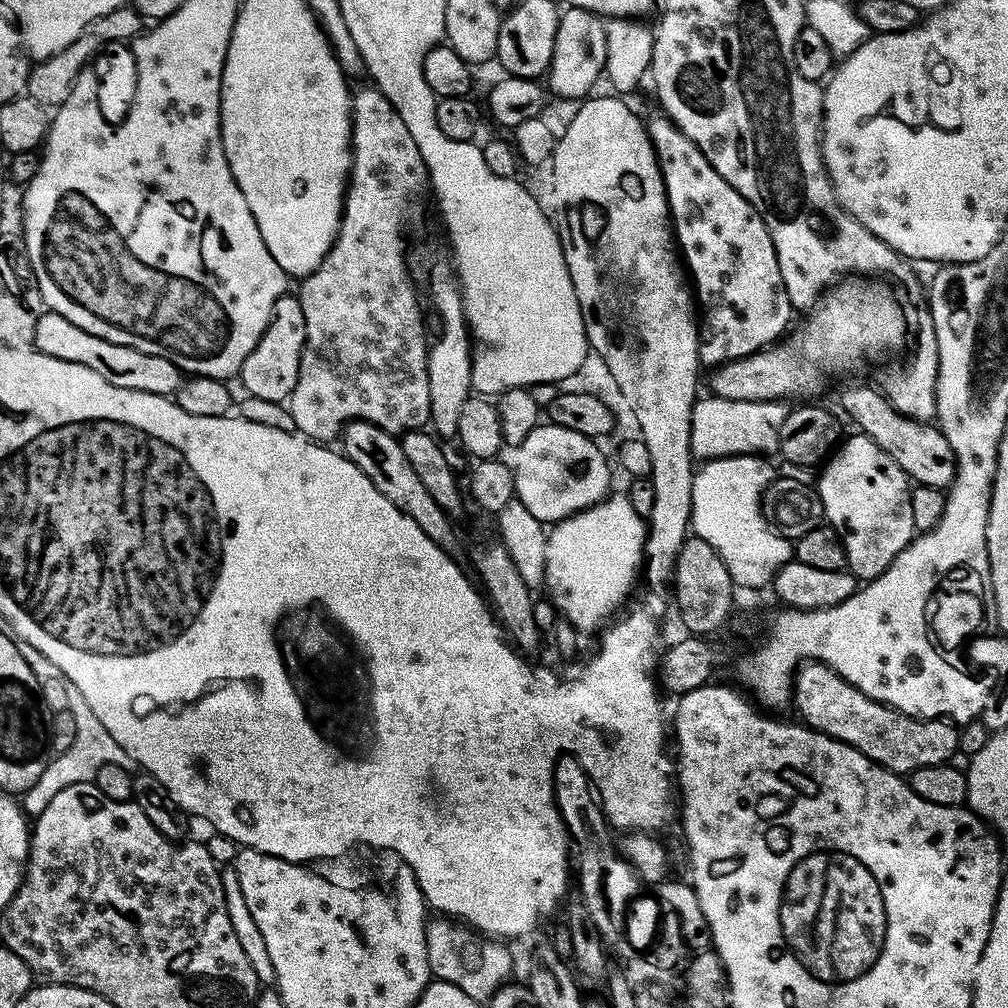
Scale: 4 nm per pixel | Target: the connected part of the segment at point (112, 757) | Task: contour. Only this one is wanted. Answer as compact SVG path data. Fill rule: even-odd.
M69 687L67 693L66 711L74 714L74 726L76 727L74 742L70 745L70 750L55 753L42 770L42 778L38 778L38 782L34 782L34 786L30 786L28 791L23 793L22 807L25 813L32 818L40 816L42 810L46 810L50 798L54 798L54 794L58 794L58 790L66 790L66 786L95 781L98 770L102 770L102 766L113 764L131 769L134 764L130 754L126 754L126 750L122 750L122 746L118 746L118 742L114 742L114 738L110 738L106 726L102 726L102 722L98 722L98 718L94 718L94 710L90 710L90 706L86 706L86 698L82 698L79 690Z

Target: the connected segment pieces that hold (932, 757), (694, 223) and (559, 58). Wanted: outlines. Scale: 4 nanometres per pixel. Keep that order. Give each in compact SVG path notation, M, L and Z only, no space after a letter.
M808 662L797 671L794 677L794 708L800 711L799 719L807 727L835 740L841 740L843 744L866 754L866 758L870 758L875 764L880 764L897 774L911 774L919 768L949 763L953 759L951 756L956 756L959 749L960 733L947 719L918 720L915 716L907 716L898 710L887 708L885 704L866 698L862 690L847 684L840 677L840 673L824 664Z
M657 114L647 117L646 127L656 151L660 172L664 176L664 189L668 195L668 210L674 236L687 271L690 276L692 271L692 276L696 279L695 295L699 303L700 300L704 303L701 361L708 363L709 360L710 363L716 364L715 366L720 366L725 362L743 360L767 349L771 340L776 340L783 334L788 319L794 315L792 303L784 289L782 274L778 270L778 258L768 227L756 207L746 202L746 198L742 198L742 194L738 194L738 190L734 190L734 186L730 186L730 182L726 182L726 178L722 178L722 174L714 170L714 166L710 166L702 150L698 150L698 146L690 142L690 138L686 138L686 134L682 134L682 130L667 116Z
M565 7L560 12L558 30L554 38L552 66L546 73L547 83L550 88L552 83L552 88L558 95L587 97L593 91L591 88L595 86L596 79L599 76L601 79L606 62L604 25L605 21L601 17L585 8Z

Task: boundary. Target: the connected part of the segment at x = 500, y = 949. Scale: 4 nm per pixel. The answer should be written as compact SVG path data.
M436 916L425 925L427 934L427 962L436 980L450 982L458 986L462 994L470 998L487 1002L512 977L512 952L507 943L496 938L489 938L455 919Z

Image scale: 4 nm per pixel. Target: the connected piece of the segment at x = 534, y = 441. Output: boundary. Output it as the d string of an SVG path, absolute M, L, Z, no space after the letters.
M540 422L534 430L520 445L514 463L516 474L516 494L515 499L521 500L542 522L559 522L568 519L569 516L576 515L577 512L583 512L584 509L592 507L593 504L599 504L601 500L609 495L608 492L608 464L604 461L604 456L600 453L601 445L597 441L590 440L588 437L578 434L574 430L566 430L562 426L551 422Z

